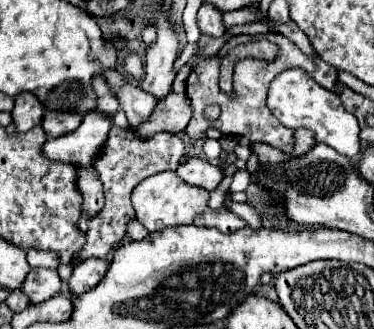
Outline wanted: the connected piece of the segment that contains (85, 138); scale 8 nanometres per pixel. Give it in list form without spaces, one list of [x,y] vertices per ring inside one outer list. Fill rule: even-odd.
[[[91,111],[83,117],[83,123],[79,125],[77,131],[65,137],[47,139],[43,145],[43,155],[49,161],[63,161],[79,167],[91,167],[109,135],[109,129],[111,119],[101,115],[99,111]]]

